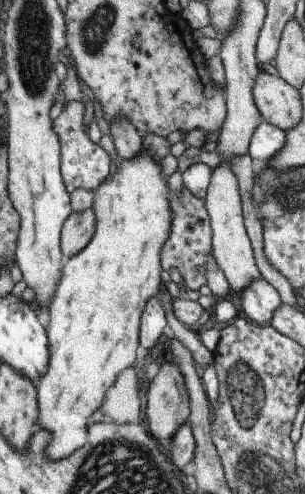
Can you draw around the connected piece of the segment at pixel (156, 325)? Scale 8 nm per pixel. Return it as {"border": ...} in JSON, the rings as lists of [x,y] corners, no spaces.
{"border":[[[159,297],[152,298],[145,305],[140,320],[140,344],[147,352],[153,349],[163,333],[168,332],[165,313]]]}

